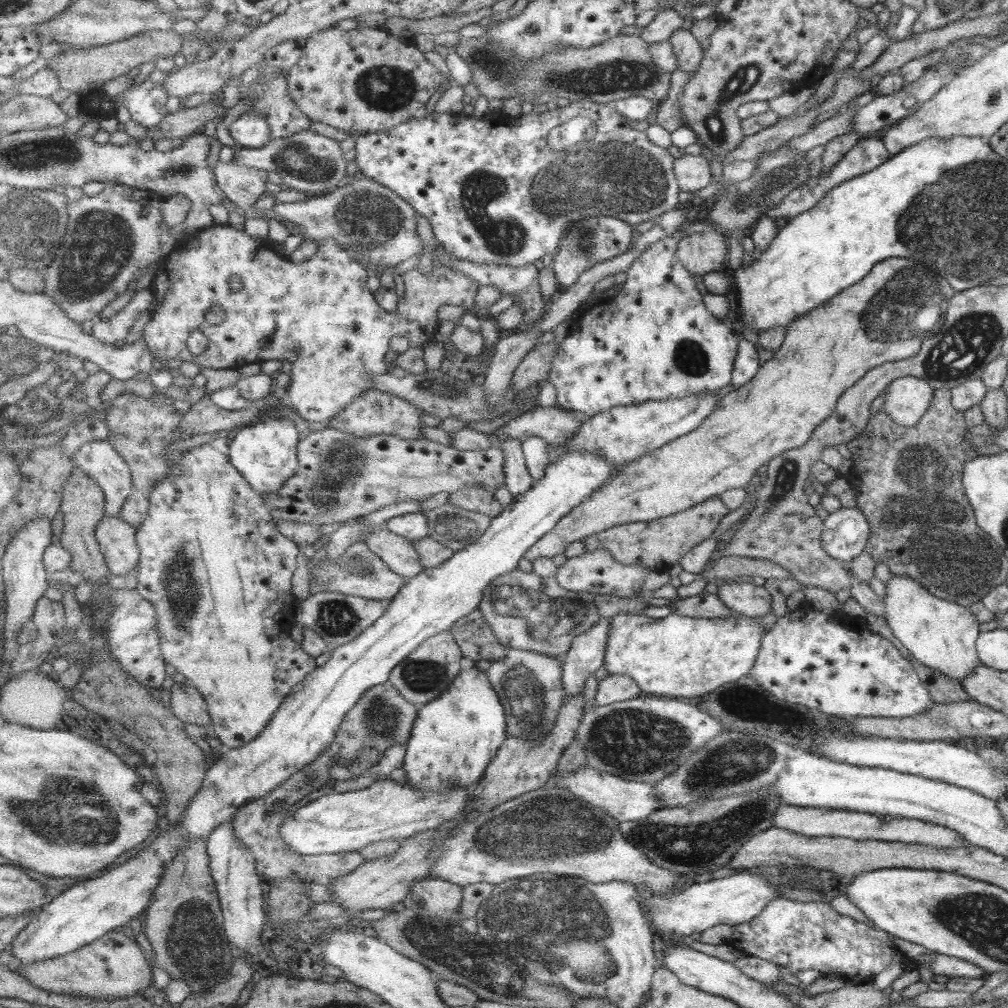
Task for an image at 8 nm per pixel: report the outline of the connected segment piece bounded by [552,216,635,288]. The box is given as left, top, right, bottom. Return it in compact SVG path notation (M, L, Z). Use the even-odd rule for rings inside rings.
M589 216L572 222L572 226L562 238L560 250L552 261L557 282L569 288L574 286L579 277L597 262L606 262L623 254L634 242L634 225L614 216Z

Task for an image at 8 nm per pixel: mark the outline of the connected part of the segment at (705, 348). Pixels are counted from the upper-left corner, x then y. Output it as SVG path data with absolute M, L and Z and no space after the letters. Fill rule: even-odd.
M679 228L667 238L653 243L631 265L626 281L611 301L600 302L575 321L561 343L547 380L557 392L559 407L593 416L617 406L717 392L731 381L733 362L736 361L735 338L731 330L715 320L701 304L692 271L677 254L680 240L685 236L686 230Z

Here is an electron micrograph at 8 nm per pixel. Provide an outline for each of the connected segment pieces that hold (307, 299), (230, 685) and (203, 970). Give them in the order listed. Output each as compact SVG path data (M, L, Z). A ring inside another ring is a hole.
M227 223L222 226L213 225L211 227L205 227L202 230L198 230L188 234L185 238L180 238L177 240L175 247L171 252L162 257L159 260L157 271L155 272L155 278L157 282L158 290L155 291L156 302L151 308L150 319L147 322L142 336L143 344L147 345L149 352L153 354L155 360L159 359L177 359L183 362L193 362L199 364L201 368L213 368L213 370L222 369L237 369L245 365L252 363L261 363L263 361L277 360L285 361L291 364L293 369L291 370L292 375L290 376L290 384L287 389L286 401L291 406L296 413L305 421L306 424L312 422L328 422L334 416L337 416L341 411L345 410L349 403L355 401L355 398L361 397L373 389L373 375L381 375L390 372L389 369L389 340L391 338L405 337L410 342L410 347L419 346L419 348L425 350L429 341L432 341L435 332L438 331L440 318L439 309L446 304L451 304L455 306L463 306L470 311L476 310L476 296L480 289L480 284L474 281L469 276L463 273L458 273L457 271L451 270L449 267L437 263L434 266L432 273L429 276L425 276L421 270L412 268L407 271L403 277L405 284L404 297L398 301L396 311L387 312L375 302L375 297L373 293L369 290L367 286L367 270L365 269L365 264L358 260L353 254L345 250L338 242L337 239L325 240L318 243L317 252L311 256L308 260L302 263L291 262L287 256L279 254L273 247L272 241L270 239L264 238L253 238L249 234L236 230ZM233 276L240 276L241 280L244 282L244 287L239 291L235 292L231 290L229 286L229 280ZM219 305L226 310L225 321L221 325L211 325L206 319L206 312L213 306ZM195 330L201 331L208 339L209 345L206 350L199 354L198 356L193 356L191 350L187 348L187 340L189 336L195 332Z
M211 443L196 446L183 452L178 462L171 466L172 473L167 479L158 482L150 491L150 511L143 524L136 529L136 539L141 551L137 568L137 592L149 599L157 610L157 622L160 629L160 643L165 662L171 664L206 698L208 711L212 716L211 733L218 737L225 749L239 748L255 740L272 721L285 698L295 686L305 680L318 666L301 643L297 643L290 633L295 628L296 605L299 600L293 594L292 578L296 573L301 546L288 535L281 534L271 511L266 507L264 496L257 492L233 466L230 456L221 454Z
M205 840L191 842L176 854L155 890L154 900L145 911L147 926L143 922L143 930L153 948L155 965L165 970L171 979L183 980L191 993L202 993L219 986L232 975L236 959L247 956L227 937Z

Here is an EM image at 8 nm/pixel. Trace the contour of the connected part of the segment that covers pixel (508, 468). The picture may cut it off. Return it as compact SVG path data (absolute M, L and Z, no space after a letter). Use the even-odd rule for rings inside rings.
M504 438L497 444L505 451L505 480L506 488L511 495L525 494L534 485L534 480L527 470L523 446L518 438Z

